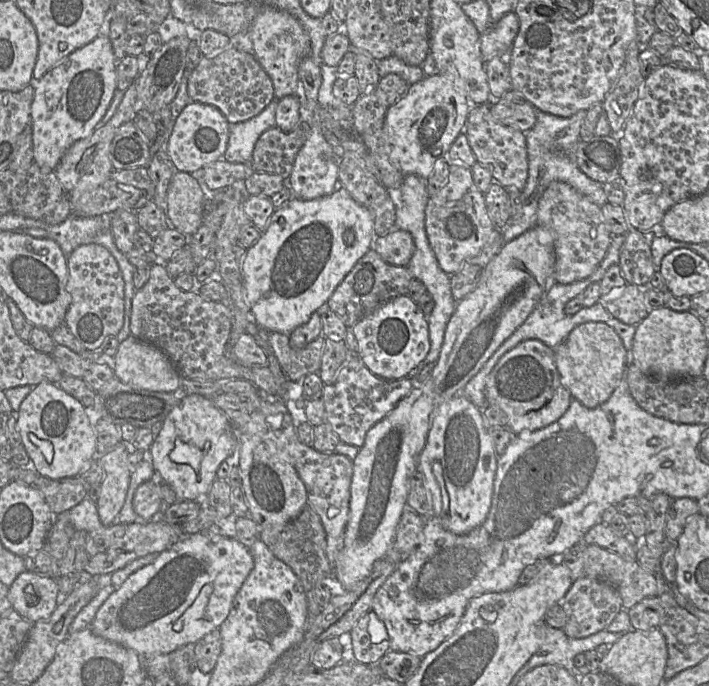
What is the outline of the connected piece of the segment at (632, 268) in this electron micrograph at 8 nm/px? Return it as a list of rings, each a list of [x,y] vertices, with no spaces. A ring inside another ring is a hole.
[[[628,231],[619,252],[619,266],[626,284],[649,286],[649,280],[657,270],[654,266],[651,245],[652,231]]]

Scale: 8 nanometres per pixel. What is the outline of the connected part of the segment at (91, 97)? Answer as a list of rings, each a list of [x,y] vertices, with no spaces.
[[[98,35],[93,41],[88,43],[82,48],[79,48],[61,60],[58,64],[52,67],[37,83],[31,80],[31,85],[34,87],[34,99],[31,105],[31,123],[33,129],[33,151],[34,161],[40,167],[46,167],[54,170],[59,164],[62,156],[68,148],[77,140],[88,137],[96,128],[97,123],[105,115],[108,107],[110,106],[115,90],[117,89],[117,63],[114,55],[113,47],[109,36]]]

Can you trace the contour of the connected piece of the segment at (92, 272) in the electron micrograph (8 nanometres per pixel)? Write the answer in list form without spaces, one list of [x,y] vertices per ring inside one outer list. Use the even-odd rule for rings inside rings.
[[[90,243],[84,244],[77,247],[67,258],[68,264],[68,281],[66,284],[66,290],[71,296],[71,303],[69,308],[66,312],[65,316],[65,323],[68,328],[71,330],[73,335],[76,339],[80,342],[80,344],[88,351],[99,351],[101,345],[103,344],[104,340],[111,336],[116,336],[119,331],[121,330],[123,323],[124,323],[124,279],[120,267],[114,258],[114,256],[110,253],[110,251],[100,244]]]

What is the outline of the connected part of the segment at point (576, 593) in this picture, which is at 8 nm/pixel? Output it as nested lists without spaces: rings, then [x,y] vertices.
[[[587,576],[573,582],[560,604],[566,615],[562,630],[571,638],[586,638],[605,630],[623,609],[621,596],[613,585]]]

